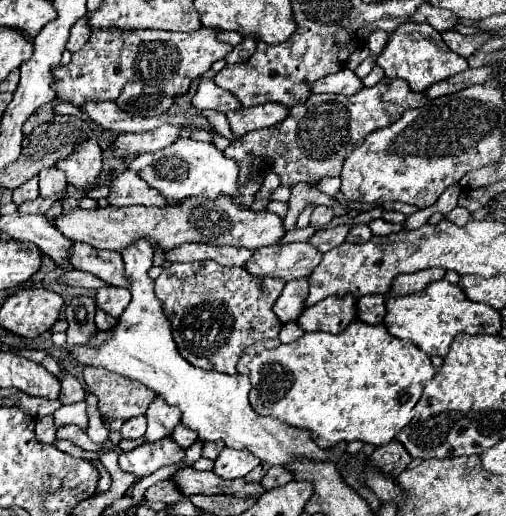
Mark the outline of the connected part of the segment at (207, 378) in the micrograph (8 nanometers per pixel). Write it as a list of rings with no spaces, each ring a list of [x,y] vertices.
[[[140,239],[136,245],[128,247],[126,253],[122,253],[124,262],[124,273],[129,279],[129,291],[131,293],[130,305],[126,307],[126,311],[122,313],[122,317],[118,319],[118,323],[108,329],[108,331],[98,331],[94,333],[86,345],[78,345],[74,347],[68,355],[70,359],[74,359],[80,365],[88,365],[88,367],[106,367],[114,373],[120,373],[132,381],[138,381],[142,385],[146,385],[148,389],[152,389],[156,395],[164,397],[164,401],[168,401],[168,405],[176,405],[184,417],[184,425],[192,431],[196,431],[200,435],[202,441],[218,441],[222,439],[226,443],[226,447],[232,449],[250,449],[256,457],[260,457],[260,461],[268,463],[270,467],[274,465],[288,465],[294,459],[304,459],[304,457],[312,457],[314,461],[330,461],[332,457],[332,449],[320,449],[314,441],[312,441],[312,433],[304,431],[304,429],[296,429],[286,425],[280,419],[274,417],[260,417],[256,415],[256,411],[250,407],[248,401],[248,391],[250,391],[250,381],[246,375],[226,375],[226,373],[216,373],[216,371],[206,371],[200,367],[190,365],[188,361],[184,361],[184,357],[180,357],[176,343],[172,339],[170,333],[170,321],[164,317],[164,303],[160,299],[156,299],[154,295],[154,281],[148,277],[148,269],[152,267],[153,249],[146,239]]]

